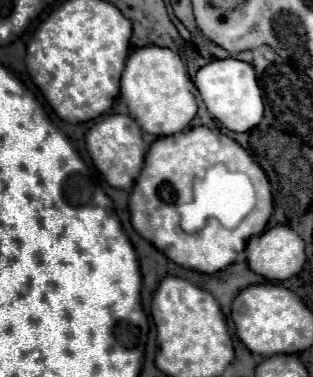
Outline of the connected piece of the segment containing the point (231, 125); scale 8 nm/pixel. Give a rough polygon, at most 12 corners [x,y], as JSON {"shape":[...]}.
{"shape":[[212,60],[194,80],[208,114],[232,132],[264,114],[254,68]]}

